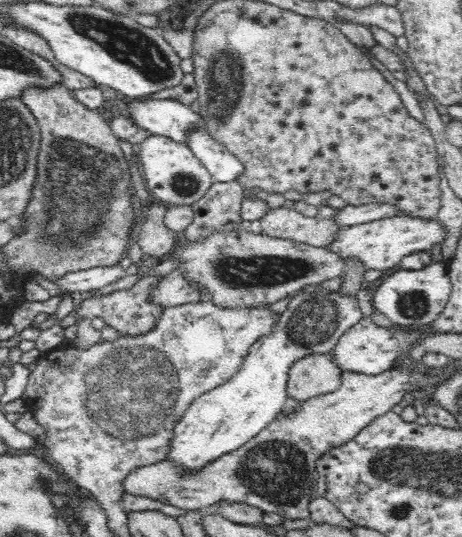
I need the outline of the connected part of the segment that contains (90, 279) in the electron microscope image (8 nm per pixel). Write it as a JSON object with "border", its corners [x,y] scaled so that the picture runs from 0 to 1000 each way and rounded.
{"border":[[[258,492],[238,497],[201,497],[188,503],[145,508],[115,529],[115,536],[121,531],[130,531],[130,534],[139,534],[139,538],[147,538],[147,542],[167,542],[180,546],[182,549],[199,547],[203,540],[251,527],[258,520],[273,514],[277,514],[273,501],[264,499]]]}

